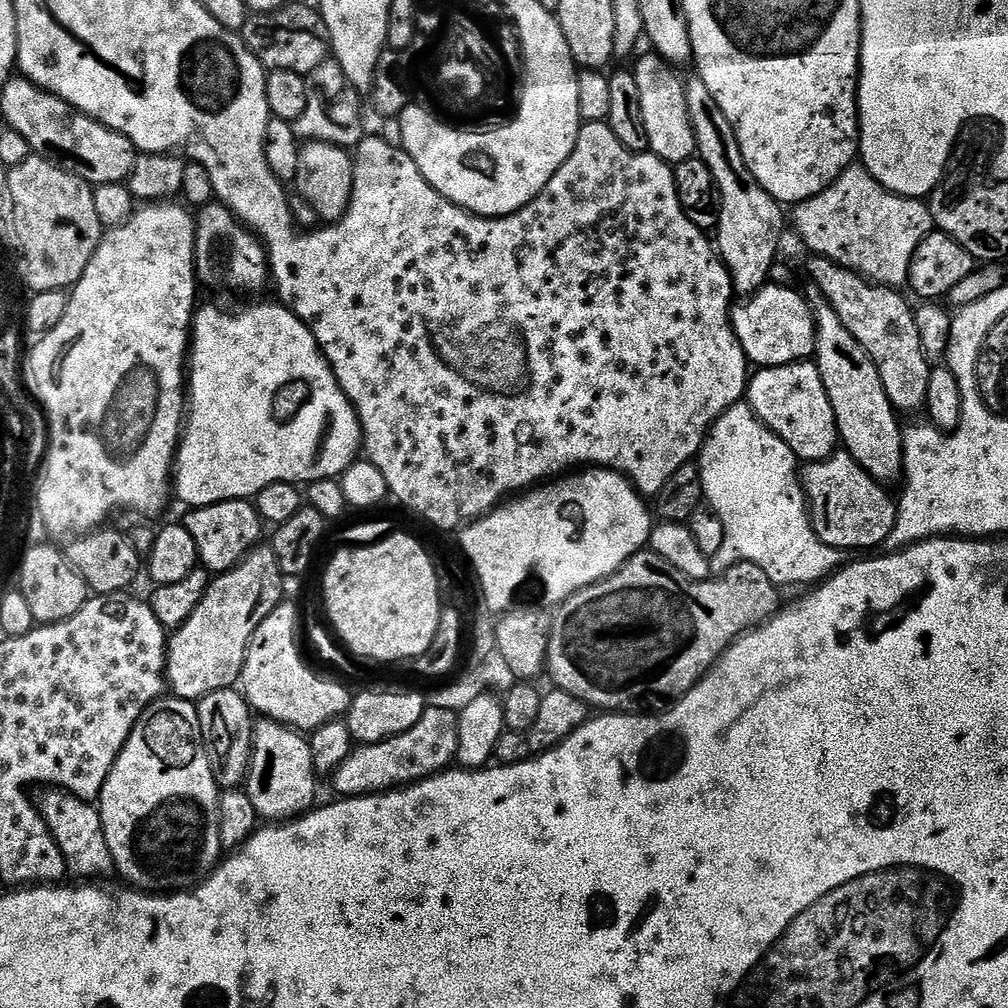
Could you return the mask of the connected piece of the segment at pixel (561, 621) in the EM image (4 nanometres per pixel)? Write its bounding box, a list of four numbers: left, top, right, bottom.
[547,550,782,714]

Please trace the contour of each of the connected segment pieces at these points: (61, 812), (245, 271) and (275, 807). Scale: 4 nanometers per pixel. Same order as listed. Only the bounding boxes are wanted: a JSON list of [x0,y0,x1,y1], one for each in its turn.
[[35,787,113,876],[195,202,270,292],[246,718,318,822]]

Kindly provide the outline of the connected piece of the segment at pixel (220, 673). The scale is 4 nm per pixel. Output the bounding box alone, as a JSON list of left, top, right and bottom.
[166,546,286,702]

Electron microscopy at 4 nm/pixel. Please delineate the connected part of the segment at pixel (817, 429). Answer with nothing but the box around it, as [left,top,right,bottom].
[746,359,838,462]

